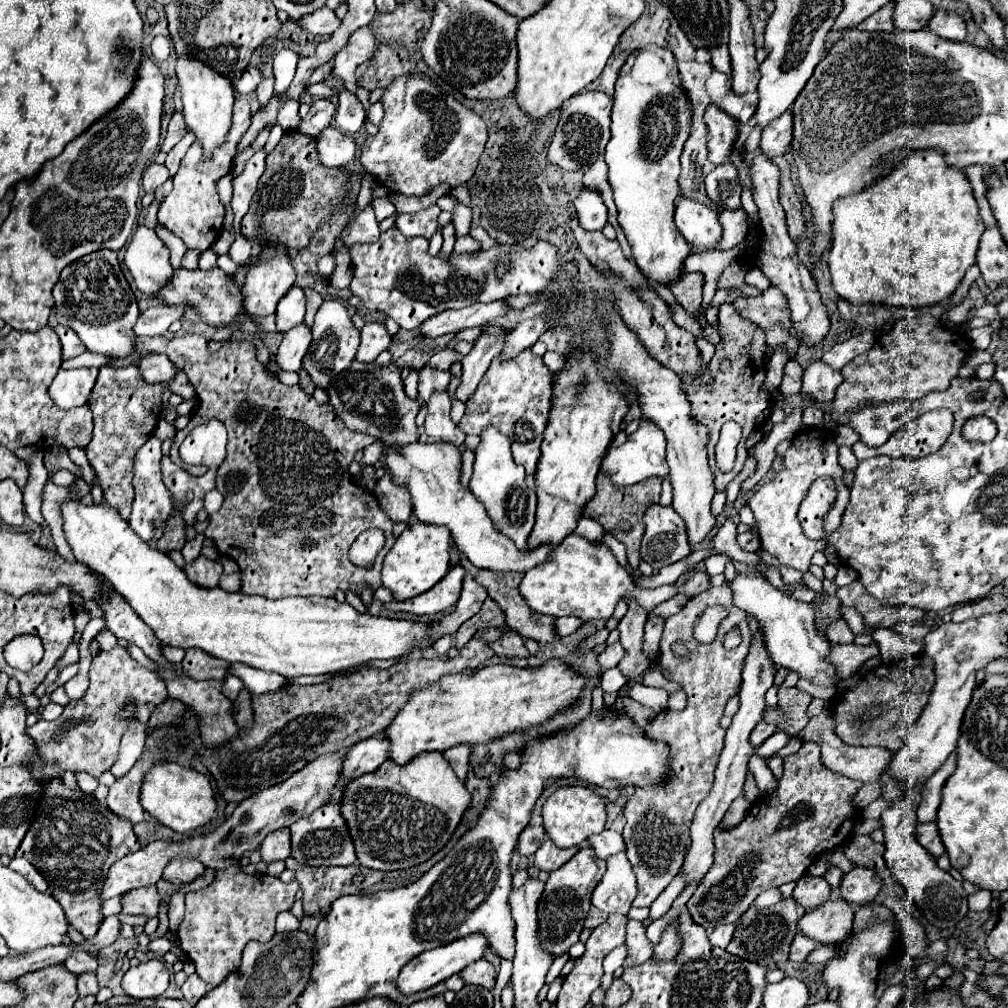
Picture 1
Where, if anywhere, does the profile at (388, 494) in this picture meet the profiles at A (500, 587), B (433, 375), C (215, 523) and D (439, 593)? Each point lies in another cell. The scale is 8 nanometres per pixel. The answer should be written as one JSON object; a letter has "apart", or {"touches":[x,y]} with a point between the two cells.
{"A":"apart","B":"apart","C":{"touches":[382,509]},"D":"apart"}

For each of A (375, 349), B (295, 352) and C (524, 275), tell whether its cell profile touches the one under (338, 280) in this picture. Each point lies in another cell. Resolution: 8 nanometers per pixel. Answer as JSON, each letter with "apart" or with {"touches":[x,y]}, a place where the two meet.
{"A":"apart","B":"apart","C":{"touches":[350,266]}}

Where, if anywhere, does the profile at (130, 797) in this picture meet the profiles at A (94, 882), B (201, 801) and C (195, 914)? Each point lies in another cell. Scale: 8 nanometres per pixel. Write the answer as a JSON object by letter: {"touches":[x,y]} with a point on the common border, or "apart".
{"A":{"touches":[117,815]},"B":{"touches":[140,786]},"C":"apart"}

